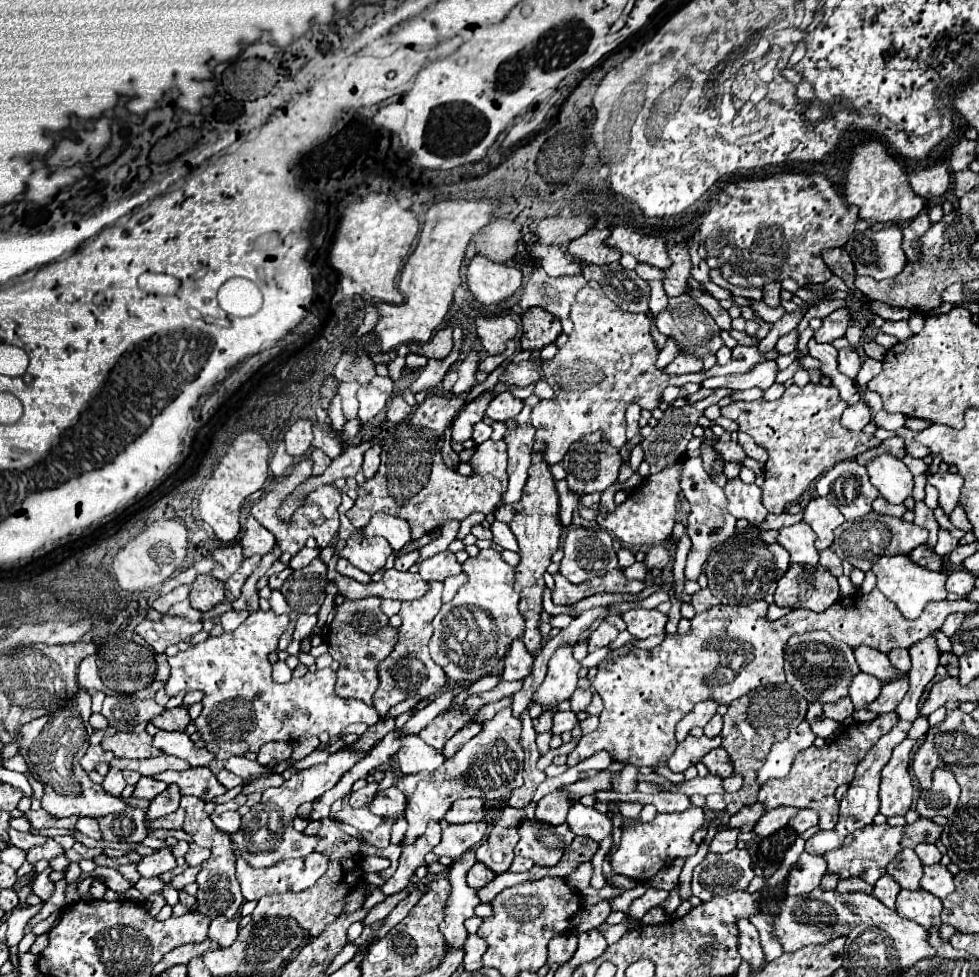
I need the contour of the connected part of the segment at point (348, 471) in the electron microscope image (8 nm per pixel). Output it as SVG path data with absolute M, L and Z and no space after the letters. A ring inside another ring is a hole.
M368 441L366 443L360 443L360 445L350 445L344 449L344 453L332 461L332 465L320 475L320 477L312 477L310 481L302 483L294 495L286 501L286 505L282 505L280 509L280 515L284 519L290 519L292 517L292 511L294 507L298 507L298 501L304 497L304 493L308 491L314 491L318 489L320 485L326 485L326 483L334 483L338 477L354 477L358 471L360 471L360 465L362 465L362 455L364 451L368 449Z

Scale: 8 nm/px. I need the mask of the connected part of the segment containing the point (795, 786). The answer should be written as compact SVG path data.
M896 711L882 713L874 721L866 721L866 723L858 723L858 725L852 723L850 727L842 729L842 733L828 745L822 745L822 747L810 745L794 759L794 765L792 765L788 777L774 779L774 781L768 781L766 785L762 785L762 789L758 793L758 803L762 803L766 811L780 807L780 805L814 809L820 815L818 827L832 829L838 819L838 801L834 799L834 791L840 785L850 783L854 779L856 765L868 755L868 751L876 745L876 741L896 725L896 721L898 721Z

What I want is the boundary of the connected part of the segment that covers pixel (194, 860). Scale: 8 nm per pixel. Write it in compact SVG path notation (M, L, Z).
M190 843L190 849L188 849L188 853L184 855L184 859L186 859L188 865L200 865L202 861L206 861L206 857L210 857L210 851L198 847L196 843Z

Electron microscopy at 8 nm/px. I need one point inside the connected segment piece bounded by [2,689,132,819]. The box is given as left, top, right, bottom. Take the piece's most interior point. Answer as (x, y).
(53, 745)

